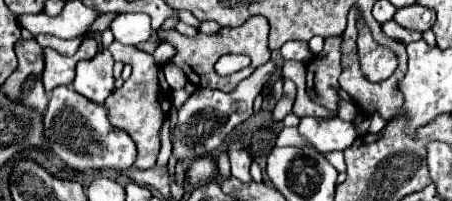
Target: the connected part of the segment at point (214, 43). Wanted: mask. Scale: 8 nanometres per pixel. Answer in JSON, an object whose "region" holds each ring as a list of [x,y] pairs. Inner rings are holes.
{"region":[[[250,16],[242,26],[236,26],[236,28],[222,28],[220,32],[216,34],[198,34],[196,38],[186,38],[182,36],[178,30],[174,28],[158,28],[156,30],[156,36],[162,40],[162,42],[168,42],[176,48],[176,54],[170,58],[170,62],[174,66],[178,66],[180,70],[184,70],[184,74],[188,76],[188,80],[198,86],[198,88],[218,88],[222,92],[230,92],[230,88],[234,88],[234,84],[238,84],[240,80],[248,78],[258,66],[266,64],[270,60],[270,50],[268,50],[268,22],[262,18],[262,16]],[[224,54],[246,54],[250,56],[250,66],[240,70],[240,72],[234,72],[230,76],[218,76],[216,70],[214,70],[214,64],[220,56]]]}

